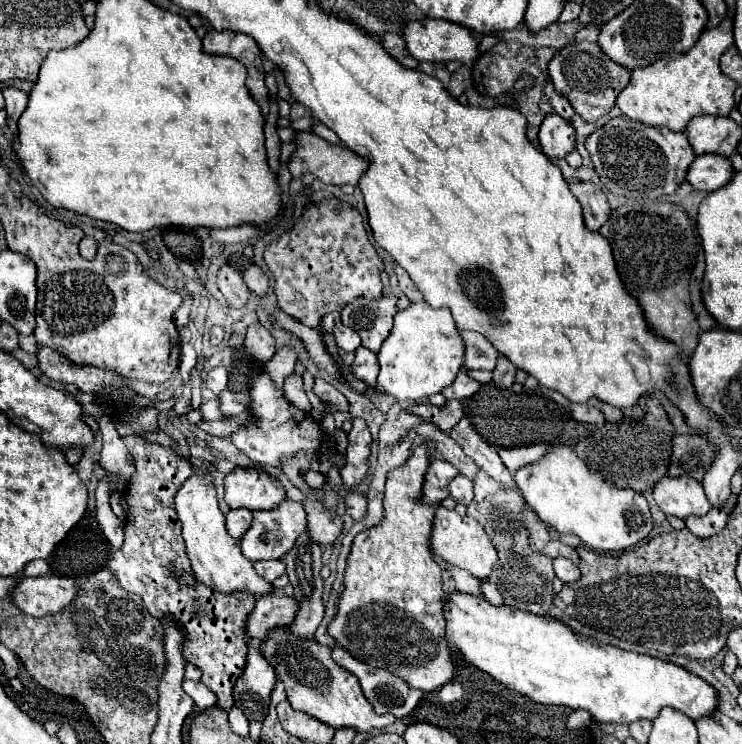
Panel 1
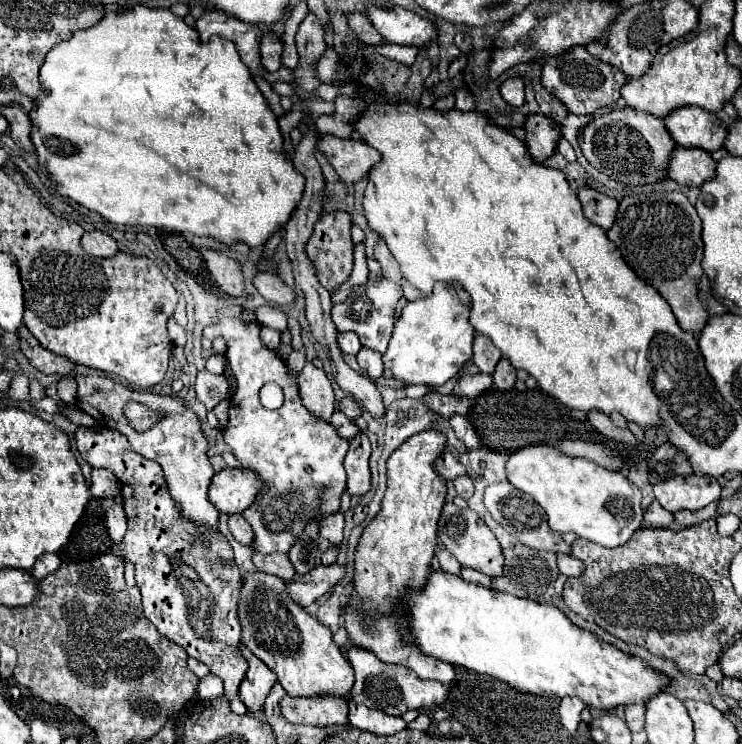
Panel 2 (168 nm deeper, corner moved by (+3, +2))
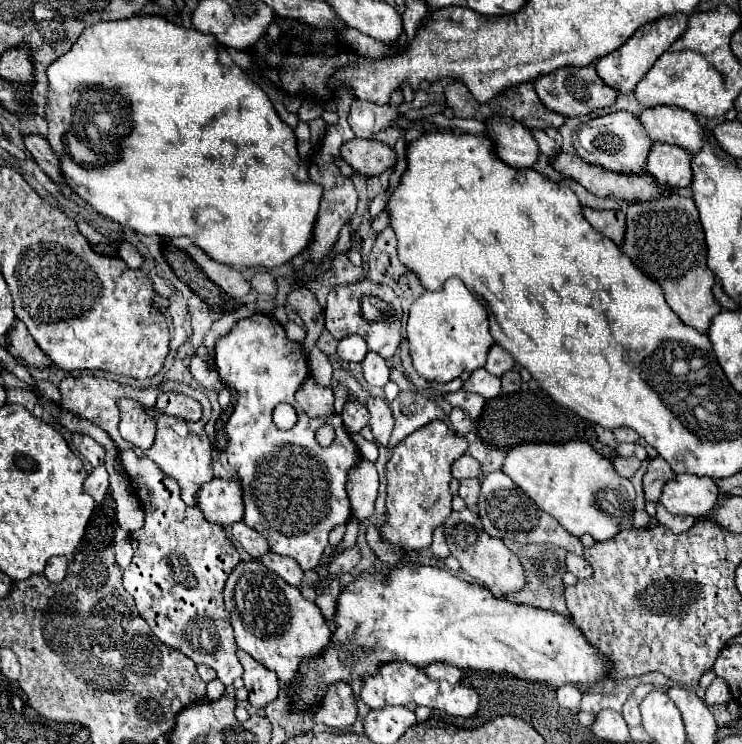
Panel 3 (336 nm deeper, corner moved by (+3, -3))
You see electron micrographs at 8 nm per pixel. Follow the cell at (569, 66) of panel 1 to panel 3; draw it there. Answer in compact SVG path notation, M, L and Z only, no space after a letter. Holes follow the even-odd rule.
M593 65L585 67L559 67L553 73L539 75L535 79L535 91L539 99L555 113L561 113L563 117L579 117L589 115L591 111L611 107L617 101L617 91L601 81Z

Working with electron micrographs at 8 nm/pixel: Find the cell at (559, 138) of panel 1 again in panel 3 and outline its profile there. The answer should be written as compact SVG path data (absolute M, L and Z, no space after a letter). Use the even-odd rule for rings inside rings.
M493 117L489 123L489 137L497 149L497 155L515 169L529 169L539 159L539 145L531 129L517 119Z

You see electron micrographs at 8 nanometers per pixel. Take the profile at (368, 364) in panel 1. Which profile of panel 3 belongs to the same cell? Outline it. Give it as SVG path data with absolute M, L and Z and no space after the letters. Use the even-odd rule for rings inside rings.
M367 353L361 361L365 381L373 387L385 387L389 381L389 365L377 353Z

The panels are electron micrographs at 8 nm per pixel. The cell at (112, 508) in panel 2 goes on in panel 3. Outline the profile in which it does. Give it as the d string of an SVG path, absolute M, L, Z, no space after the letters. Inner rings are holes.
M117 529L117 533L115 533L115 557L117 557L119 567L123 567L123 569L129 567L131 557L133 557L133 549L131 549L131 543L129 543L129 533L123 531L123 529Z

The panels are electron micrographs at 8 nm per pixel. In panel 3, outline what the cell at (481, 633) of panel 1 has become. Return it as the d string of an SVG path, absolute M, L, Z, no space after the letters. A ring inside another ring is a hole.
M407 563L389 571L357 577L339 595L333 623L337 625L337 629L331 637L329 649L321 657L307 661L301 669L301 679L297 679L297 687L293 687L293 691L287 691L297 709L315 707L321 691L325 691L329 683L347 681L349 677L361 679L365 675L373 675L373 671L377 671L381 663L389 661L405 661L415 667L427 667L429 663L441 661L459 669L489 671L525 679L531 683L549 683L553 687L575 685L587 691L597 681L607 679L611 673L611 661L597 647L593 647L565 615L537 609L533 605L513 603L505 597L493 597L489 589L461 581L441 567Z

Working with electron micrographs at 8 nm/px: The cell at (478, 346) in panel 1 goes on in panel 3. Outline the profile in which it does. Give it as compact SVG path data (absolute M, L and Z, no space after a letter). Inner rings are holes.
M493 345L487 353L487 361L485 361L485 369L491 373L491 375L503 375L507 373L509 369L515 367L515 361L511 359L511 355L507 351L503 351L499 345Z

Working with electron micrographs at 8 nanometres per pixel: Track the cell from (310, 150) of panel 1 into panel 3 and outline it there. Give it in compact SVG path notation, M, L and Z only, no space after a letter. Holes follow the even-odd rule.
M351 139L341 145L341 159L351 165L355 175L373 177L395 165L395 151L375 139Z

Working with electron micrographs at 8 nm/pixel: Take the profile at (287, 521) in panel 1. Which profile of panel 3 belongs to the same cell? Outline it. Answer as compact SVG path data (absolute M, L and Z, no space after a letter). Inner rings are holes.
M255 313L243 321L239 321L229 333L221 335L215 343L215 365L217 373L221 375L223 383L237 391L237 403L227 423L227 457L229 465L237 467L237 475L243 485L243 499L245 499L245 517L243 523L259 531L267 543L269 551L285 557L293 557L303 571L315 569L321 561L321 555L327 549L327 535L337 525L343 525L351 517L349 497L345 493L347 471L355 465L361 457L355 443L349 439L349 433L339 415L331 415L325 419L311 419L307 417L301 407L297 407L295 391L301 387L305 377L309 375L307 359L301 353L299 343L291 343L285 337L283 325L263 313ZM277 403L291 403L297 411L297 425L289 431L281 431L273 423L273 409ZM321 425L331 425L335 429L335 441L329 447L321 447L315 439L315 433Z

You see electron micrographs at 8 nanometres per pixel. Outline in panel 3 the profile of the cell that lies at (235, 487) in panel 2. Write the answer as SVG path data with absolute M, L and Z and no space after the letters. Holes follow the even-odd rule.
M213 479L197 493L197 507L205 519L217 525L233 525L243 519L245 503L239 479Z

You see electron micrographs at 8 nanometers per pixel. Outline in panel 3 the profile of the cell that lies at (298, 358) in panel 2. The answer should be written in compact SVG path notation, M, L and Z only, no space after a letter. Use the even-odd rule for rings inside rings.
M295 285L289 295L287 295L287 303L299 313L299 317L305 321L307 325L307 337L301 341L301 349L305 355L311 353L311 349L315 347L315 341L319 339L325 323L323 323L323 311L315 299L315 295L305 289Z

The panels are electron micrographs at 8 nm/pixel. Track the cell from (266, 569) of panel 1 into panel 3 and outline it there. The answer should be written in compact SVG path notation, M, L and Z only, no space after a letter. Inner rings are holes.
M265 553L263 557L259 557L259 563L269 567L271 571L275 571L281 579L285 579L293 587L297 587L301 583L303 571L301 571L301 567L299 567L299 563L295 559L277 557L275 553Z

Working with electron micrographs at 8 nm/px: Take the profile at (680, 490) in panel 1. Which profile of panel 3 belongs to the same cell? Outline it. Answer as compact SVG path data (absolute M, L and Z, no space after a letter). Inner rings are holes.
M677 475L673 481L665 483L659 501L647 503L645 511L655 515L657 505L663 505L673 515L707 515L719 497L719 487L711 477L697 475Z

